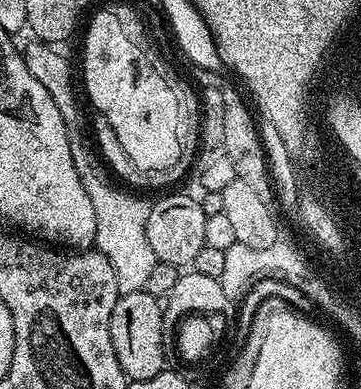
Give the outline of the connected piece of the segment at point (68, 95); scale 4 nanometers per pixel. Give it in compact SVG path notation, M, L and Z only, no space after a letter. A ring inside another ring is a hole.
M31 42L23 45L22 55L26 62L26 70L46 86L46 94L54 98L54 106L62 114L68 131L70 142L70 158L74 158L74 170L78 170L78 178L82 178L82 187L90 194L90 203L94 205L94 222L96 223L95 251L101 252L114 266L114 278L118 278L118 290L139 292L152 276L152 271L158 268L154 250L150 250L150 242L146 238L146 218L150 214L152 204L140 196L131 196L120 188L112 185L110 177L104 173L98 157L92 153L92 144L88 141L88 128L84 125L84 116L76 105L76 92L72 89L72 68L62 53L51 44Z

